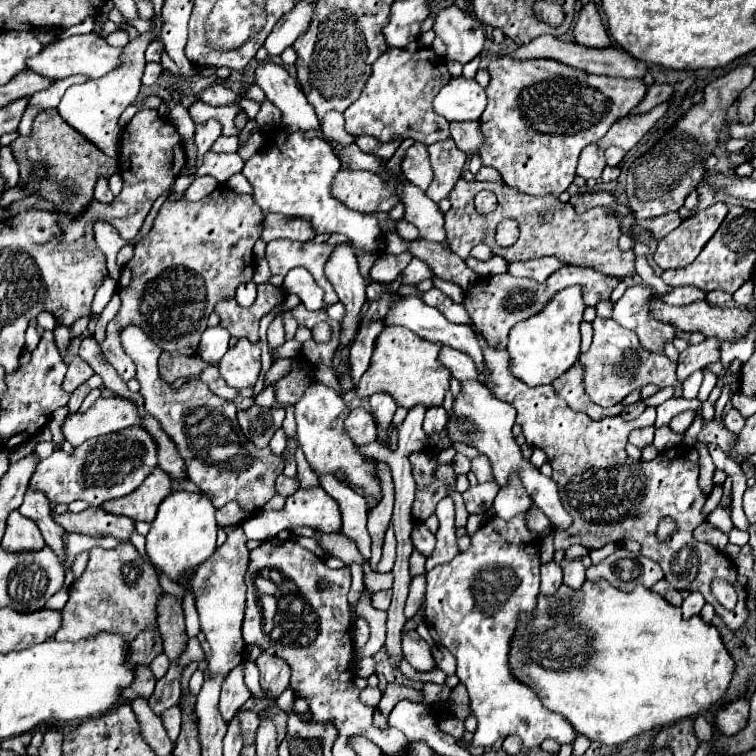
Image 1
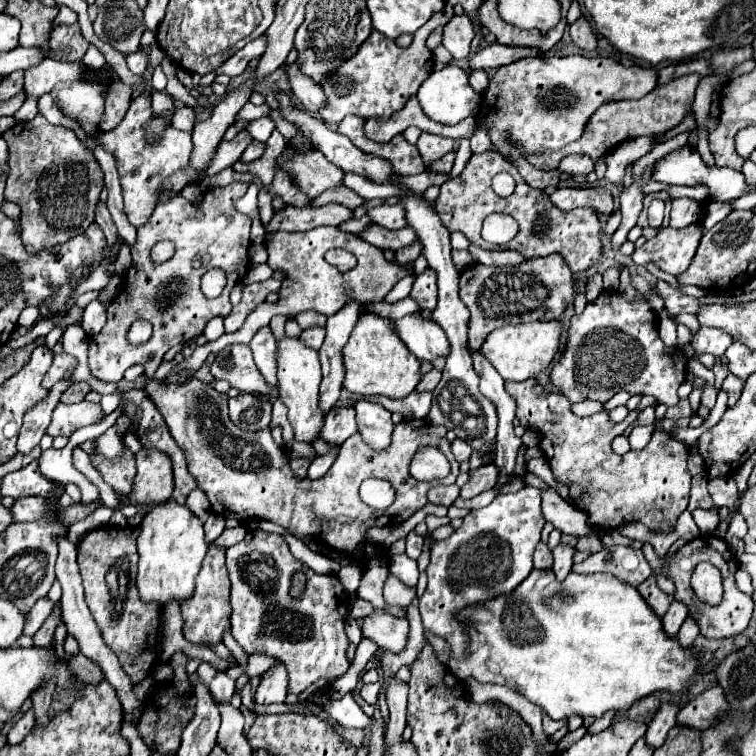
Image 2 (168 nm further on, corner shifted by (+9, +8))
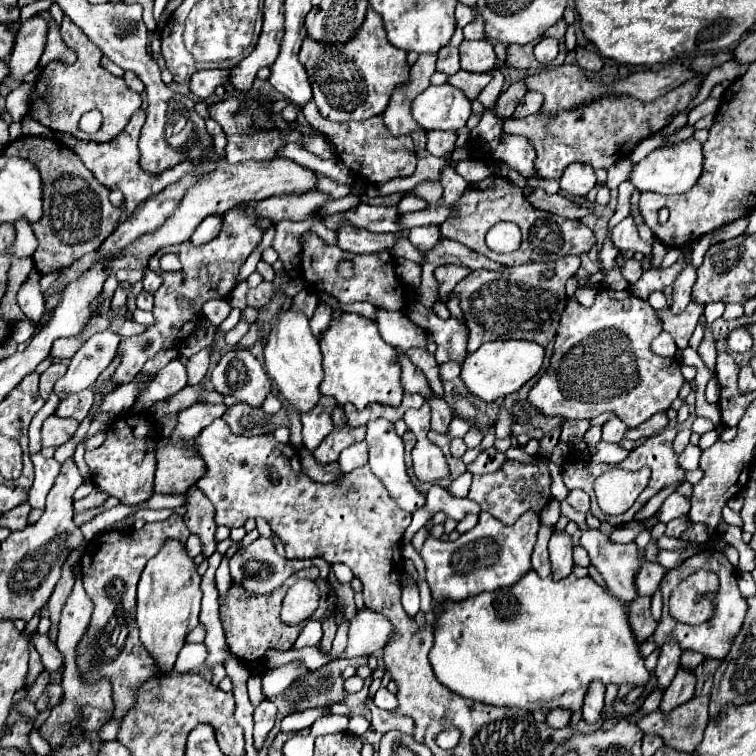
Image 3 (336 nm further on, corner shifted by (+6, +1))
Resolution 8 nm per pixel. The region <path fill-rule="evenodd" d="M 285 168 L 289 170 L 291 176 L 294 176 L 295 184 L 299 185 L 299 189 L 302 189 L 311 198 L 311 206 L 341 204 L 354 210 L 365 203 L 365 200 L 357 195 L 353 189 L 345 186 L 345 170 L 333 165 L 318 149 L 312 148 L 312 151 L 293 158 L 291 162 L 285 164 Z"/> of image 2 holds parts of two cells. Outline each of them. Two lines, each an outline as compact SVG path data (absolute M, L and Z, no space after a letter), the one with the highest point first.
M312 148L306 154L295 157L285 164L295 184L299 185L308 197L314 199L319 194L338 186L345 186L345 170L333 165L318 149Z
M338 186L335 189L329 189L325 193L319 194L319 197L311 199L311 206L341 204L350 210L354 210L363 205L364 201L353 189L349 189L347 186Z

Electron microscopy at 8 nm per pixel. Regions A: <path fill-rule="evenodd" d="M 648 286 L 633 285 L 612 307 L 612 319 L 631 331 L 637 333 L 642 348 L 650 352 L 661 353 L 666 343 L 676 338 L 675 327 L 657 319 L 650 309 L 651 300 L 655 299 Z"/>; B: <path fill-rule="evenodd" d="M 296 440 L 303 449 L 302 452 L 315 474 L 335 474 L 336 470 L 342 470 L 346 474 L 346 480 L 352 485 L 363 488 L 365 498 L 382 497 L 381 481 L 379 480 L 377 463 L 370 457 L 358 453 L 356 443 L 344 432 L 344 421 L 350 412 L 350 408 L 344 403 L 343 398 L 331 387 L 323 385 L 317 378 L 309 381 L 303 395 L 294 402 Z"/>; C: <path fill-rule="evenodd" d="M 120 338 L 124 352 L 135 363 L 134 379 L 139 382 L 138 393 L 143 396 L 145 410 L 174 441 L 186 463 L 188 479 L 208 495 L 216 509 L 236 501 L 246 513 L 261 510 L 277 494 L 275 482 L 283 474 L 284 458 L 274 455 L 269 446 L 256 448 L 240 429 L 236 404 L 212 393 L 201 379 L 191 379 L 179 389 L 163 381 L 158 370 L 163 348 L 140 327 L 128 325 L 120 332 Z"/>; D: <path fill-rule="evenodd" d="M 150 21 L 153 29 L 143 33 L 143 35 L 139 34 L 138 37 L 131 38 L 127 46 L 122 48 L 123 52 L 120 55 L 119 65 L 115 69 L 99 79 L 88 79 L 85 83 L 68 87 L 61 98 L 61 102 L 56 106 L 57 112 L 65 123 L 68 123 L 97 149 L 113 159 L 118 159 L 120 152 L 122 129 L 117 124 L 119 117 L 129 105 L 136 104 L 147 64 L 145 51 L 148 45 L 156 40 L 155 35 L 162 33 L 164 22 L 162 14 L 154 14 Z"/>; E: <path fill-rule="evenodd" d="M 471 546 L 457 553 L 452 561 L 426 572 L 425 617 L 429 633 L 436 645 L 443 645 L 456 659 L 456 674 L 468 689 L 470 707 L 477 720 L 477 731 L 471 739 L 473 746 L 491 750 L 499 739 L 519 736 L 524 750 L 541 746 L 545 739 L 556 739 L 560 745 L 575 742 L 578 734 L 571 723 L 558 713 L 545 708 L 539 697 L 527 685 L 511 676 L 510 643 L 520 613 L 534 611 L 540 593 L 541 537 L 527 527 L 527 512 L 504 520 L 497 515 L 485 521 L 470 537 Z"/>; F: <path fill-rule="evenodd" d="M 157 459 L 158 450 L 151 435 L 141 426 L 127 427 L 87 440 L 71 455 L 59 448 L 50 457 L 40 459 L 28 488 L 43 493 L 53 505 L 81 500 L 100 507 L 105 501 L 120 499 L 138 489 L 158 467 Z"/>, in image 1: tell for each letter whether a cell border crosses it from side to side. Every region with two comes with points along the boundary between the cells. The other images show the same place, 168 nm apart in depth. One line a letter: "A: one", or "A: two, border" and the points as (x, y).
A: one
B: one
C: one
D: one
E: one
F: one

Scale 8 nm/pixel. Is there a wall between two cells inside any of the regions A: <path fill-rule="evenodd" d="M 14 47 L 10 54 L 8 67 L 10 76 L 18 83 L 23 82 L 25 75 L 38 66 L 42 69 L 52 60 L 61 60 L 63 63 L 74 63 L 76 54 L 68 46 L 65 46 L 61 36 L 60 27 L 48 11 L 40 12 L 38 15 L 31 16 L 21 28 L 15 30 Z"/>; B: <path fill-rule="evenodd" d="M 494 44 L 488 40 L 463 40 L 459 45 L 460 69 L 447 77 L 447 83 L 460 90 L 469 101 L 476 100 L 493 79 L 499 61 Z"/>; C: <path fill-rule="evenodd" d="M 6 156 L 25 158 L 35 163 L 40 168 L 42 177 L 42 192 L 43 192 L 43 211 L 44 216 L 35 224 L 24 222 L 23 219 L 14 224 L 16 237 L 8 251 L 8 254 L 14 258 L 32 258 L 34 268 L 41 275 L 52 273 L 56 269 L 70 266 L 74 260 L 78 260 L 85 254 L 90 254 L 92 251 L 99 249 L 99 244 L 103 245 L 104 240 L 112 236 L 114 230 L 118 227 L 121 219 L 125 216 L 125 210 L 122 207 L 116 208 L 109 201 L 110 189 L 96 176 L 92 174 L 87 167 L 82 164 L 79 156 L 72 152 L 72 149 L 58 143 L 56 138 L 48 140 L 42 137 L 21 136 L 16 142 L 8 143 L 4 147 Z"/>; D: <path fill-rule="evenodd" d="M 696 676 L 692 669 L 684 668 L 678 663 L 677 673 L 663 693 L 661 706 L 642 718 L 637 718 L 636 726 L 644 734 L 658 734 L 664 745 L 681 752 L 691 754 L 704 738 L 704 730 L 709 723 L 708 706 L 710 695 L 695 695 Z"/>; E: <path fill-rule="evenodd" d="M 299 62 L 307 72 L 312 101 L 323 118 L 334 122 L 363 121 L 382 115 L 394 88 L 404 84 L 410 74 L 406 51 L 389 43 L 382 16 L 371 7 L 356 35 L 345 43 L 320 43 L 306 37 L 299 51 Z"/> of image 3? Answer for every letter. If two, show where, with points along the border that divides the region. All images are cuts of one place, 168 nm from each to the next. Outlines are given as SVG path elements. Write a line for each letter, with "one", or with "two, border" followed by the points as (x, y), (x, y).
A: two, border (38, 14), (48, 23), (45, 44), (38, 65)
B: two, border (460, 69), (476, 73), (493, 71)
C: two, border (31, 225), (30, 228), (37, 241), (37, 247), (31, 255), (32, 257)
D: two, border (694, 694), (690, 699), (680, 703), (671, 711), (665, 712), (660, 708)
E: one

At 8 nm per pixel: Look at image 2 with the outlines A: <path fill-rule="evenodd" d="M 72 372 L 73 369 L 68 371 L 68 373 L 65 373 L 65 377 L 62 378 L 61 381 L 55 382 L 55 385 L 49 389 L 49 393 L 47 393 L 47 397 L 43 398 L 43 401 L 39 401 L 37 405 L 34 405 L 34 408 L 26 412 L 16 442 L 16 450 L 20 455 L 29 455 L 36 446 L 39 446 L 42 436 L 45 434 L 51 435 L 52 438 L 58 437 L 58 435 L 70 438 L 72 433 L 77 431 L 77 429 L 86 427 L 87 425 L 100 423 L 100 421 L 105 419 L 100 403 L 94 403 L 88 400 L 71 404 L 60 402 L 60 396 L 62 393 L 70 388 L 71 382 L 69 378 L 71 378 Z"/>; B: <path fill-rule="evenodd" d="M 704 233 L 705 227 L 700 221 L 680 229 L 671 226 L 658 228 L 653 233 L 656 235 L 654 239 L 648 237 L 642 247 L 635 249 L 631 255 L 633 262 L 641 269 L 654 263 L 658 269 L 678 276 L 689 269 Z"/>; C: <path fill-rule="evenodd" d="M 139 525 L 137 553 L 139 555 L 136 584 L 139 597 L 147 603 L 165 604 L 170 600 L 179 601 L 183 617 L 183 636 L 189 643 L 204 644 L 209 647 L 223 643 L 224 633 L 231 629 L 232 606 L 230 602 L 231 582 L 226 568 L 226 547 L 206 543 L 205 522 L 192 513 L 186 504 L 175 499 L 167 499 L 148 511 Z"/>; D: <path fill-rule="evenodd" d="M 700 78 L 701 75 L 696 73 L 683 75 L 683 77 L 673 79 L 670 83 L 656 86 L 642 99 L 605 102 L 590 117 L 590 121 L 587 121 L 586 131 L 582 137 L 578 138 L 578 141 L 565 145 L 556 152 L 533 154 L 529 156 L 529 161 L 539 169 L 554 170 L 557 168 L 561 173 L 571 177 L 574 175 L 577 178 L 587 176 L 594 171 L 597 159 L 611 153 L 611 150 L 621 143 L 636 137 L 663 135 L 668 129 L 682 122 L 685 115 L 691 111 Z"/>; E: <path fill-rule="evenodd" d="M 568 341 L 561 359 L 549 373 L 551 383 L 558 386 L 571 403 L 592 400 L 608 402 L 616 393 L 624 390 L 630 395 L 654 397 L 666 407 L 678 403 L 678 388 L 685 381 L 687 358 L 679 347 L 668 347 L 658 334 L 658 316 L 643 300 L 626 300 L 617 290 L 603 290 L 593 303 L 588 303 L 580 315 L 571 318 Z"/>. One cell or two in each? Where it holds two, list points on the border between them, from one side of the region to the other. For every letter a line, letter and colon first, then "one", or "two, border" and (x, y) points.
A: two, border (59, 401), (51, 412), (50, 421), (45, 430), (46, 433)
B: one
C: two, border (209, 544), (195, 577), (192, 594), (180, 603)
D: two, border (594, 161), (585, 154), (566, 154), (559, 161), (558, 168)
E: one

